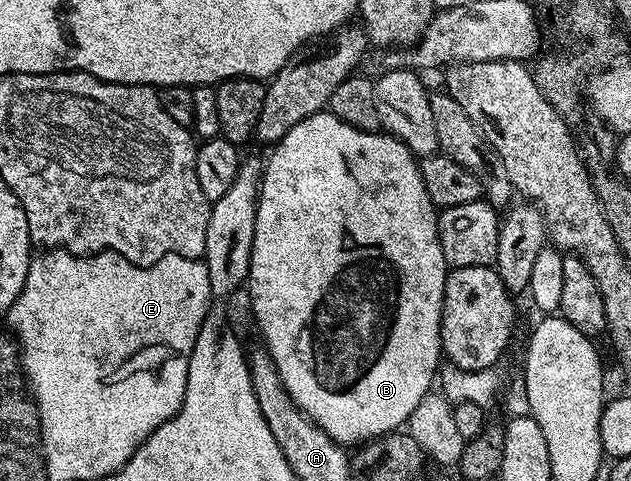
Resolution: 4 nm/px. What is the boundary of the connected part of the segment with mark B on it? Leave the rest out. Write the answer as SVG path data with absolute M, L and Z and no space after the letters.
M322 111L311 115L307 119L303 119L295 127L291 127L291 131L287 131L287 135L283 135L283 139L272 146L273 153L263 165L261 175L261 187L257 198L257 218L255 219L255 239L253 240L253 250L251 251L251 267L249 268L249 279L247 288L251 299L253 300L252 320L257 320L257 325L261 328L261 337L264 348L269 350L271 359L275 359L275 367L279 371L279 379L283 379L283 387L287 387L287 391L291 395L291 399L295 404L312 419L316 425L323 427L323 431L327 431L327 435L331 435L331 439L335 439L339 444L346 447L357 447L362 443L373 440L374 437L383 437L387 433L400 430L402 426L408 422L411 411L415 411L415 406L419 404L419 399L423 399L423 395L431 392L432 383L435 381L435 374L438 372L439 364L443 354L441 352L441 300L443 299L443 291L445 290L445 275L447 266L445 256L441 250L439 243L439 235L437 234L438 214L435 207L431 203L431 199L427 195L427 187L423 187L423 179L421 178L421 166L418 158L412 153L402 141L397 140L392 135L386 135L384 132L365 133L362 129L351 127L347 123L343 123L335 114L328 111Z

